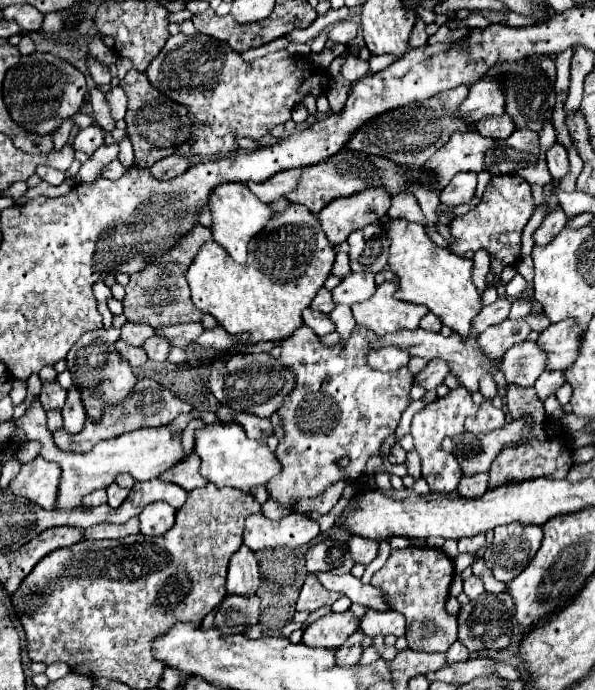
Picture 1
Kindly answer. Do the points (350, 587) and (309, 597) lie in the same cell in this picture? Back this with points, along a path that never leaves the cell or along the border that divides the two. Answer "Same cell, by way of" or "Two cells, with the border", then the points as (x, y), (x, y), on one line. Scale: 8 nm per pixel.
Two cells, with the border (314, 574), (314, 576), (317, 576), (317, 579), (321, 582), (321, 585), (324, 585), (327, 589), (330, 589), (331, 591), (339, 592), (342, 596)

